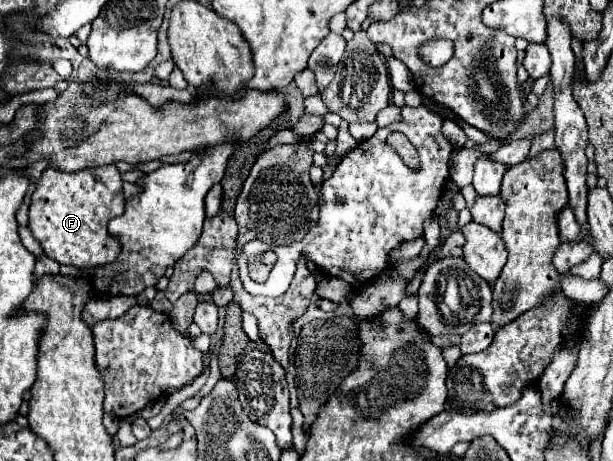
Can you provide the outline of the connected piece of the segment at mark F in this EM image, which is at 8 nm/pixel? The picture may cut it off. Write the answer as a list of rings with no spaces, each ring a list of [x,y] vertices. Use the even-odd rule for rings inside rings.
[[[116,165],[92,167],[72,173],[50,167],[36,183],[28,213],[28,227],[50,259],[62,265],[74,265],[78,269],[92,269],[112,263],[118,257],[120,243],[108,235],[106,227],[112,217],[122,213],[124,193],[122,177]]]

